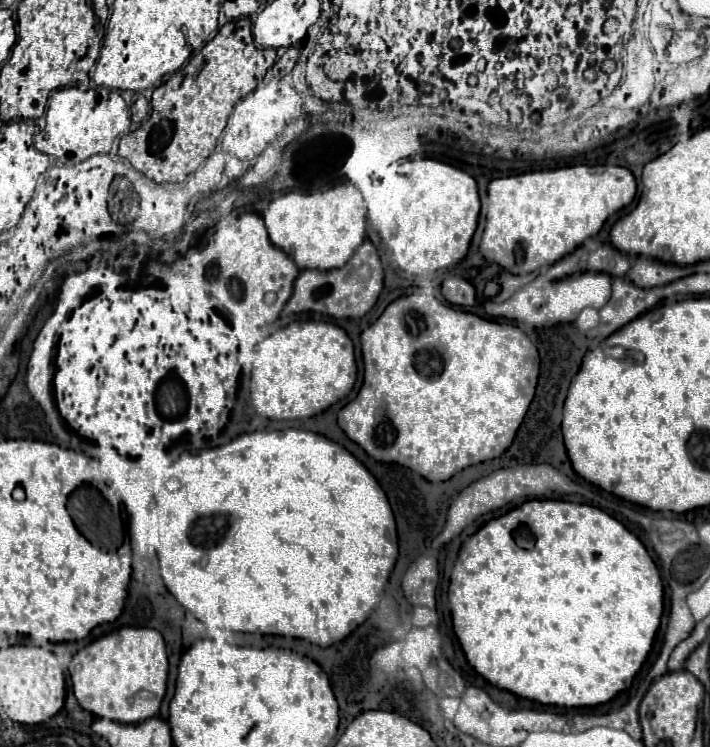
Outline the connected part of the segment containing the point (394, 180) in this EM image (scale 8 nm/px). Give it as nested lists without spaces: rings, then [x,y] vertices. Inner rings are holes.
[[[422,158],[422,160],[406,162],[376,186],[378,188],[372,190],[372,198],[368,204],[368,218],[376,228],[376,232],[382,236],[388,250],[392,252],[398,268],[414,276],[426,276],[436,270],[454,266],[466,258],[480,214],[478,186],[470,174],[450,164]]]

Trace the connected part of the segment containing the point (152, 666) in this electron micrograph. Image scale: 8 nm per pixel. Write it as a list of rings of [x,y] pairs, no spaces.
[[[120,628],[93,639],[70,662],[78,704],[94,716],[120,724],[138,724],[158,714],[166,694],[168,656],[160,632],[152,628]]]

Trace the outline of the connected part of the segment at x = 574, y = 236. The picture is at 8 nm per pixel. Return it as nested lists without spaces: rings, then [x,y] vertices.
[[[588,166],[594,170],[544,170],[508,178],[498,178],[488,184],[488,214],[480,242],[480,252],[486,260],[500,264],[510,274],[534,272],[542,266],[552,266],[566,254],[572,254],[586,238],[596,236],[602,224],[614,212],[628,206],[636,196],[636,180],[628,168]]]

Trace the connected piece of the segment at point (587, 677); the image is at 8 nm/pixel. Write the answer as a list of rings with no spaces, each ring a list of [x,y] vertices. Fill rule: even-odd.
[[[530,500],[522,506],[514,508],[512,512],[490,520],[486,526],[482,526],[474,536],[470,536],[454,564],[452,576],[450,576],[450,610],[454,620],[454,634],[462,644],[462,650],[468,658],[468,662],[474,666],[478,674],[482,674],[488,682],[492,682],[498,688],[504,688],[516,696],[528,698],[532,702],[544,704],[544,706],[560,706],[560,708],[580,708],[580,706],[598,706],[610,702],[618,692],[626,690],[642,664],[646,662],[656,630],[660,626],[660,616],[664,608],[664,588],[658,574],[658,568],[642,542],[624,528],[618,520],[608,516],[606,512],[588,506],[588,504],[574,504],[574,502],[560,502],[560,500]],[[520,526],[532,528],[536,536],[534,550],[522,550],[516,546],[512,532]]]

